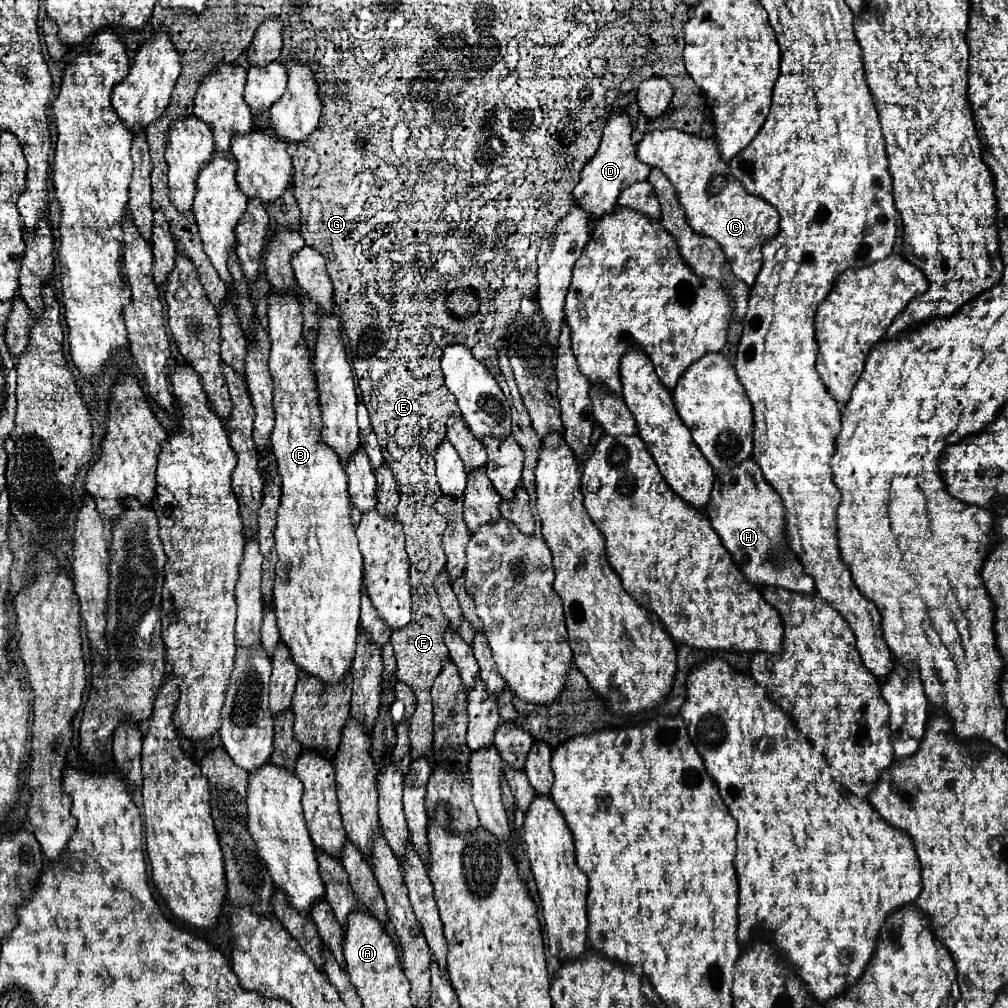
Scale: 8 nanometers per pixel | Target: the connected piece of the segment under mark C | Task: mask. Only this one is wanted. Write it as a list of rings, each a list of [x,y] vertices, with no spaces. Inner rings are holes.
[[[652,130],[652,132],[646,132],[642,142],[638,144],[638,158],[648,166],[660,168],[670,178],[670,182],[674,184],[674,188],[678,192],[680,204],[686,210],[686,218],[688,218],[688,224],[692,226],[692,230],[718,240],[718,244],[722,246],[726,258],[732,266],[732,272],[740,280],[744,280],[748,286],[752,286],[760,272],[760,266],[762,266],[762,246],[764,246],[764,242],[768,242],[768,238],[774,238],[774,234],[778,232],[780,214],[772,204],[768,204],[766,200],[762,200],[754,194],[748,194],[744,190],[744,186],[738,182],[738,178],[730,172],[728,162],[722,160],[716,138],[700,138],[700,136],[694,136],[688,132],[680,132],[680,130],[662,130],[662,132]]]

